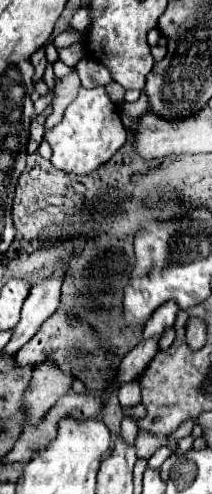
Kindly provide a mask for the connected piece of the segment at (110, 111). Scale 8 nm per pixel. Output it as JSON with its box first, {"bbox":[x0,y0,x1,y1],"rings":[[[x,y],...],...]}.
{"bbox":[45,85,127,175],"rings":[[[97,85],[93,89],[81,87],[77,99],[65,109],[63,121],[57,127],[49,129],[45,133],[45,139],[53,149],[53,167],[73,175],[89,175],[101,163],[107,163],[115,155],[115,151],[119,151],[121,145],[125,145],[127,133],[115,103],[107,97],[105,87]]]}

